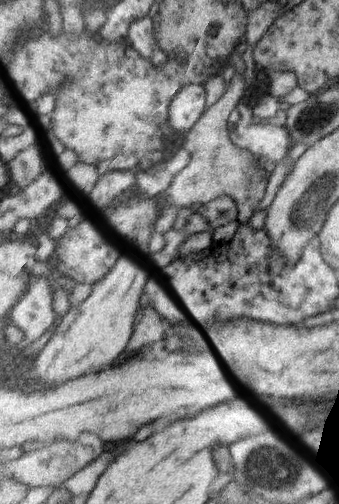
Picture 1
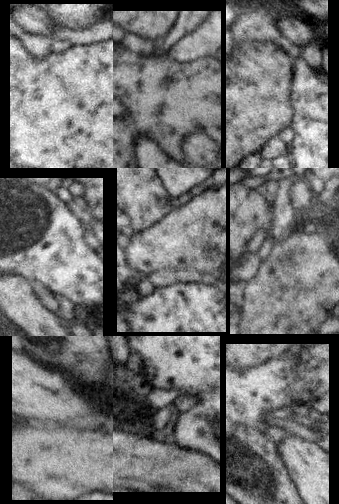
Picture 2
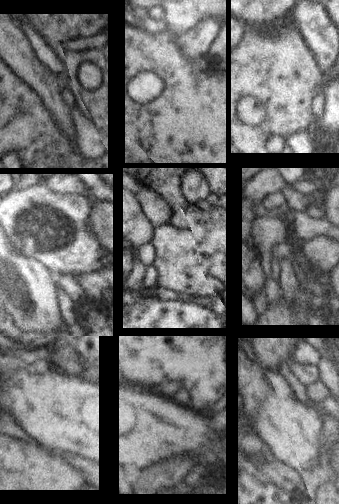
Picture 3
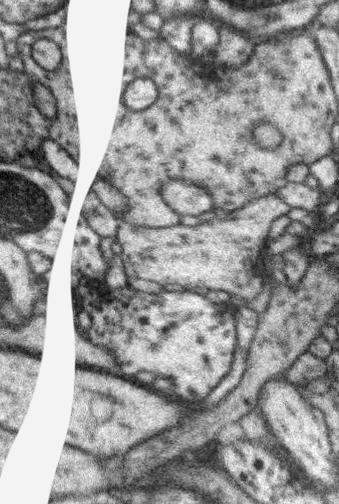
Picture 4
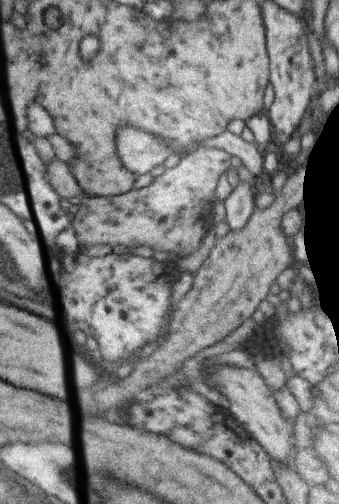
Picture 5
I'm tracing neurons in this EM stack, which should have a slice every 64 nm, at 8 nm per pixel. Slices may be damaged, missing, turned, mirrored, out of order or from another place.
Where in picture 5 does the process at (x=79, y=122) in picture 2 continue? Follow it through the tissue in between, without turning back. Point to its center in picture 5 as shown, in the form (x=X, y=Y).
(x=179, y=81)

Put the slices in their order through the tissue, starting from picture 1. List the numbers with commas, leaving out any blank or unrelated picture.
1, 3, 4, 5, 2

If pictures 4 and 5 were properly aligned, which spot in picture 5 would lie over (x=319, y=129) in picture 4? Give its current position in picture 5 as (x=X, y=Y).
(x=255, y=87)

